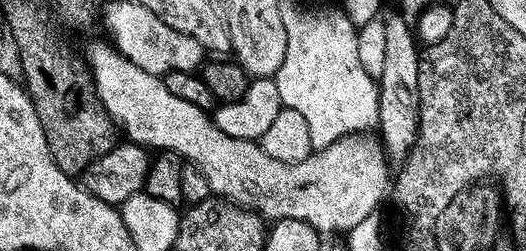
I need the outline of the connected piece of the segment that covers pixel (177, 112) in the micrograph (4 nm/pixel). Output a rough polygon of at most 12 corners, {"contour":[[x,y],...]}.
{"contour":[[114,45],[89,46],[100,106],[214,196],[320,235],[389,189],[378,136],[297,163],[225,134]]}

